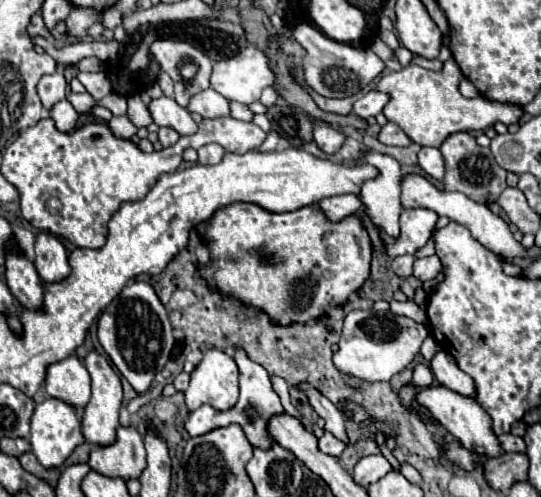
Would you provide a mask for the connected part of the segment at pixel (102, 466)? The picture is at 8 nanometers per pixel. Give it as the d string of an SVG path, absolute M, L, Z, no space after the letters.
M120 426L116 442L106 448L92 448L88 466L108 478L132 480L138 478L146 466L144 440L136 428Z

